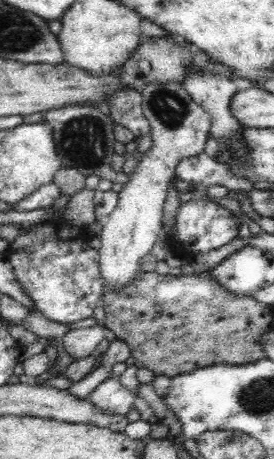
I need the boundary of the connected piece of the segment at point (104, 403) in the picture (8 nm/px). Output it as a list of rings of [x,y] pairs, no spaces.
[[[114,376],[103,380],[92,391],[89,399],[104,414],[126,416],[133,409],[134,395]]]

